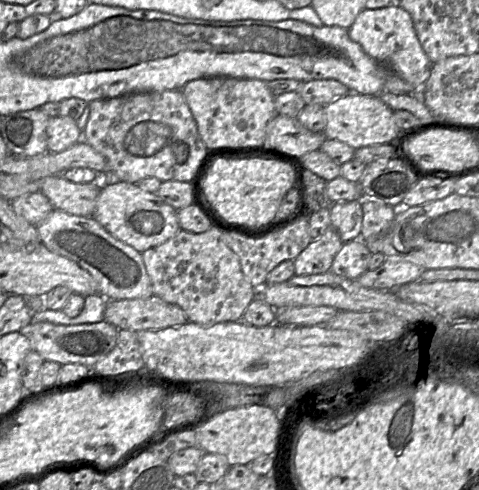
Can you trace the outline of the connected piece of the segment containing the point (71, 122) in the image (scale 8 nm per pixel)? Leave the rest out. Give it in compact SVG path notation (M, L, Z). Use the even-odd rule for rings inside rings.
M56 116L49 118L46 134L47 152L60 153L81 141L83 130L78 127L77 120Z

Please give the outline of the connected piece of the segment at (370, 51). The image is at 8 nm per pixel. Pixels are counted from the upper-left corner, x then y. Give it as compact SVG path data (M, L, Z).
M397 2L383 8L363 9L349 27L348 35L366 54L414 88L422 88L428 79L432 62L420 44L411 15Z

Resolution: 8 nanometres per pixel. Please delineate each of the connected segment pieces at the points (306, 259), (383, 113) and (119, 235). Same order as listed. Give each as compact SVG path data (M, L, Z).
M331 226L320 238L312 240L294 260L295 275L323 274L330 271L343 243Z
M353 93L342 96L324 106L327 139L344 142L358 149L365 146L389 144L401 130L394 121L394 111L379 96Z
M121 181L104 183L93 217L115 238L140 253L163 244L181 230L178 210L164 202L156 193L147 192L137 184Z

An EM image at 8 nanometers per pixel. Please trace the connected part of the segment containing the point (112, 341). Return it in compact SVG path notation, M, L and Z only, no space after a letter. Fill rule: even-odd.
M106 321L78 325L31 322L19 332L23 332L29 338L32 350L40 354L44 361L52 361L60 365L81 364L88 368L92 368L115 347L118 335L118 329Z

